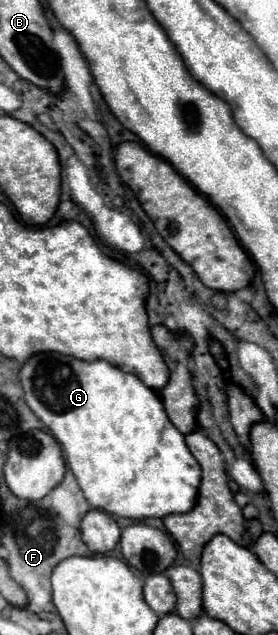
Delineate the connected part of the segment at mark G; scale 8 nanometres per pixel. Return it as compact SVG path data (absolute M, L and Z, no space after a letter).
M35 354L19 372L21 386L29 408L51 430L65 452L65 460L73 470L87 502L101 512L131 520L165 518L169 514L185 514L197 502L201 466L185 444L185 436L173 428L161 408L157 392L147 388L137 376L127 374L105 360L83 362L63 354Z

